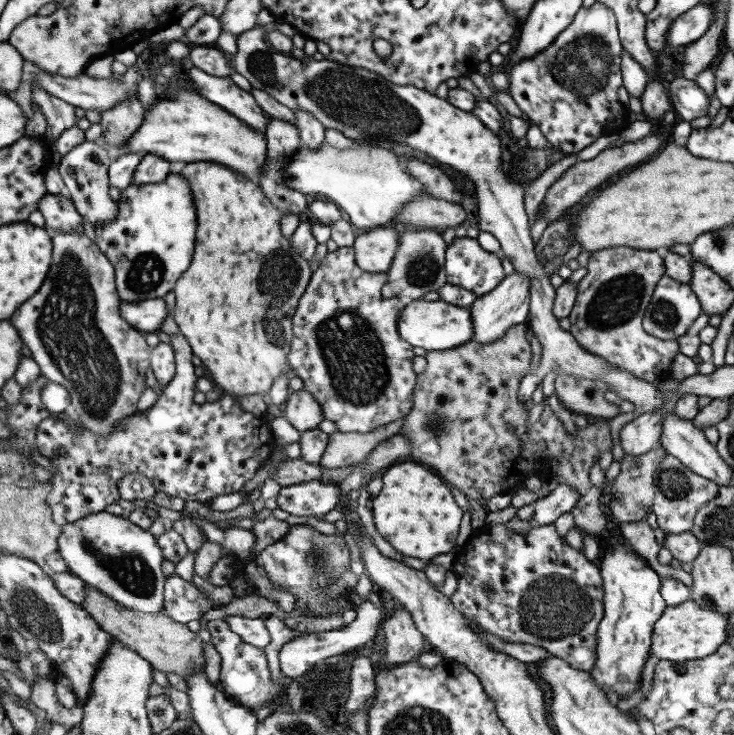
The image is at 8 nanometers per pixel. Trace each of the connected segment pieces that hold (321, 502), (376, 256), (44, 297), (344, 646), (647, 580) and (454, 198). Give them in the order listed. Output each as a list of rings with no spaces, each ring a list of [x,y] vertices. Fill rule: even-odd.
[[[312,480],[281,487],[276,506],[294,516],[317,518],[326,515],[340,503],[339,485]]]
[[[376,227],[364,232],[353,244],[355,261],[366,272],[388,273],[399,242],[400,234],[392,228]]]
[[[84,230],[82,233],[52,232],[52,242],[52,264],[46,280],[9,319],[38,363],[41,374],[69,390],[70,412],[75,420],[96,435],[108,436],[117,424],[137,413],[137,402],[147,388],[146,372],[151,365],[153,348],[146,343],[145,334],[119,313],[115,268],[96,242],[90,240]]]
[[[363,601],[363,603],[355,609],[357,612],[356,619],[348,625],[344,625],[341,629],[324,631],[321,633],[302,634],[296,638],[291,638],[282,645],[282,648],[277,653],[278,668],[281,669],[281,674],[296,678],[303,676],[307,671],[313,669],[316,663],[322,662],[325,658],[343,654],[347,651],[352,651],[357,647],[370,645],[373,638],[378,634],[381,624],[389,617],[391,612],[386,612],[384,606],[377,608],[376,603]]]
[[[622,535],[610,539],[610,547],[600,559],[600,574],[603,582],[603,617],[597,628],[597,659],[589,673],[597,685],[614,703],[621,696],[632,694],[641,687],[642,670],[651,655],[652,633],[655,622],[667,609],[666,601],[661,595],[659,575],[651,568],[650,562],[638,554]]]
[[[410,159],[407,160],[407,172],[427,188],[430,196],[448,202],[462,202],[462,192],[456,189],[450,176],[440,167],[418,161],[418,159]]]

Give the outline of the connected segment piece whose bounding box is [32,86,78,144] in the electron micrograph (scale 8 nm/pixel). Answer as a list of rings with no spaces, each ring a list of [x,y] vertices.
[[[32,86],[32,95],[47,118],[48,127],[44,137],[50,144],[54,144],[65,130],[77,124],[78,120],[74,113],[76,107],[46,93],[42,87]]]

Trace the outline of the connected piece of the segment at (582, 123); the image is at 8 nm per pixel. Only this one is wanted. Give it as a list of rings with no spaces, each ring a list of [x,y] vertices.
[[[596,2],[590,7],[582,7],[580,11],[576,14],[574,21],[561,33],[556,36],[554,42],[544,47],[536,56],[531,56],[530,58],[522,59],[518,64],[514,65],[511,69],[509,76],[509,92],[510,96],[514,102],[522,110],[525,117],[529,118],[536,126],[539,126],[542,134],[546,137],[546,140],[550,142],[551,146],[559,149],[560,151],[567,153],[580,152],[584,147],[590,146],[600,136],[607,134],[618,134],[620,130],[626,128],[630,123],[628,118],[630,118],[630,110],[618,101],[618,89],[623,85],[623,78],[621,73],[621,56],[623,53],[623,46],[621,45],[621,40],[619,38],[619,32],[617,28],[617,20],[615,18],[614,12],[610,10],[608,6]]]

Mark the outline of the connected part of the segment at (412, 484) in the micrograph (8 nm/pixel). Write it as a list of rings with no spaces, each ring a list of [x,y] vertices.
[[[419,462],[396,463],[382,473],[382,490],[376,497],[372,497],[369,506],[372,510],[373,525],[378,534],[387,540],[403,556],[412,556],[429,562],[439,554],[446,554],[457,549],[456,537],[460,530],[460,520],[463,511],[452,498],[452,487],[446,484],[431,469]]]

